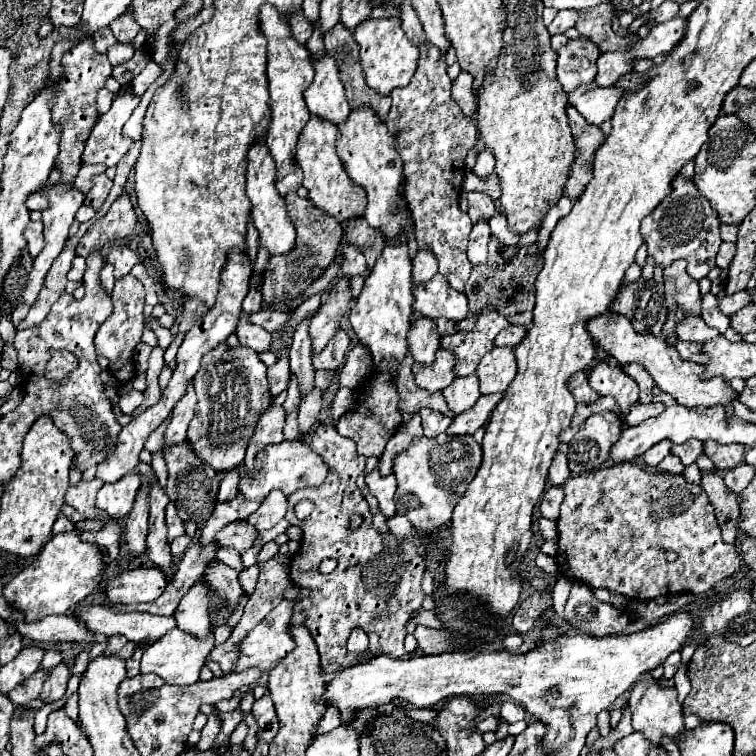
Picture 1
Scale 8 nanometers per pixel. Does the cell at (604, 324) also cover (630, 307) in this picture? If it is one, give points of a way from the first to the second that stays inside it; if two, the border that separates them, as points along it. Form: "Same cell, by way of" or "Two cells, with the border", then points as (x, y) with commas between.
Two cells, with the border (611, 310), (628, 317), (637, 333), (661, 335)

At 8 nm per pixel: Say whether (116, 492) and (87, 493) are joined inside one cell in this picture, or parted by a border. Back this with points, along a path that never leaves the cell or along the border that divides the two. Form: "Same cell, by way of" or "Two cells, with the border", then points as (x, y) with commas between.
Two cells, with the border (101, 513), (101, 511), (97, 509), (96, 498), (97, 493), (103, 488), (104, 483)

